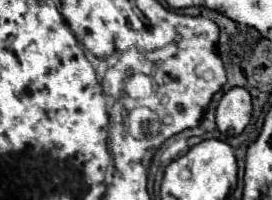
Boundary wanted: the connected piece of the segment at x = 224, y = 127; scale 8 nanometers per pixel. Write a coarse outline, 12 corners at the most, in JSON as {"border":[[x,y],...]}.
{"border":[[230,88],[216,108],[216,126],[238,136],[248,126],[248,90]]}

